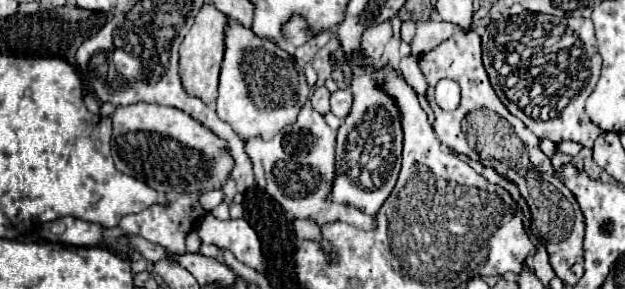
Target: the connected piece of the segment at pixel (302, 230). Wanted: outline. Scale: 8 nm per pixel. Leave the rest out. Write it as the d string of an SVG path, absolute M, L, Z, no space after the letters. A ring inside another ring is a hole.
M310 219L294 221L294 231L296 231L298 239L306 239L306 241L318 241L318 237L320 237L318 225L314 221L310 221Z

